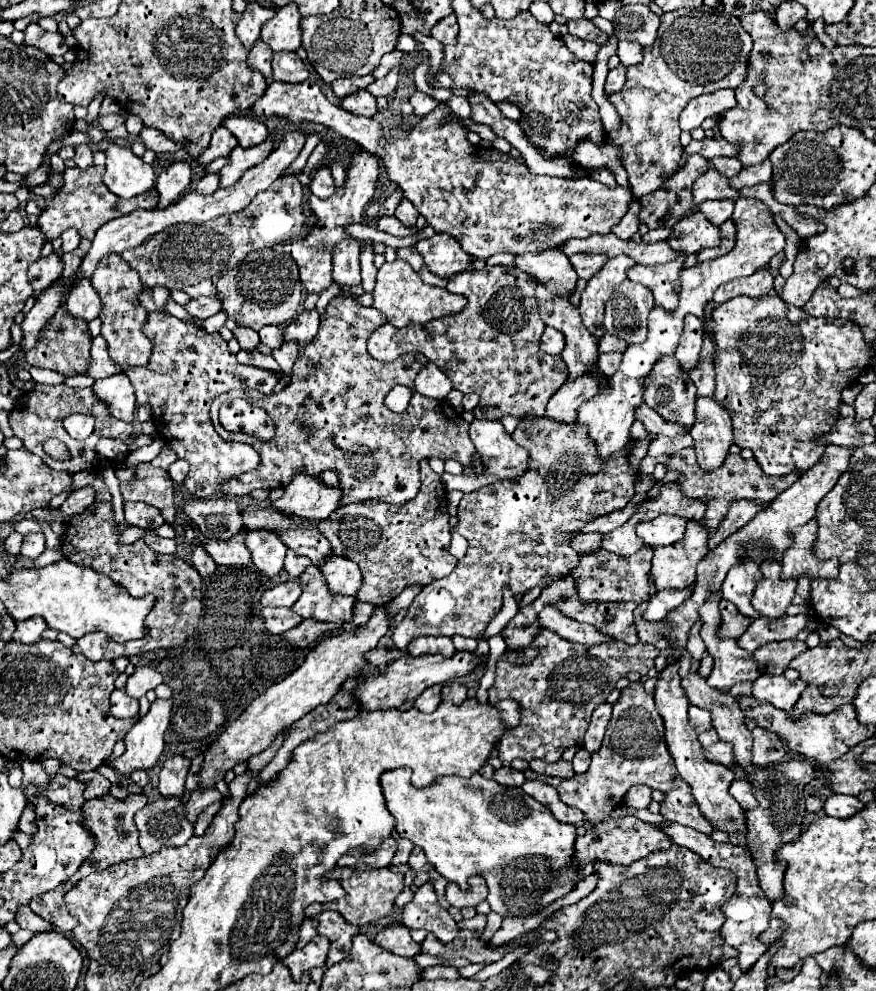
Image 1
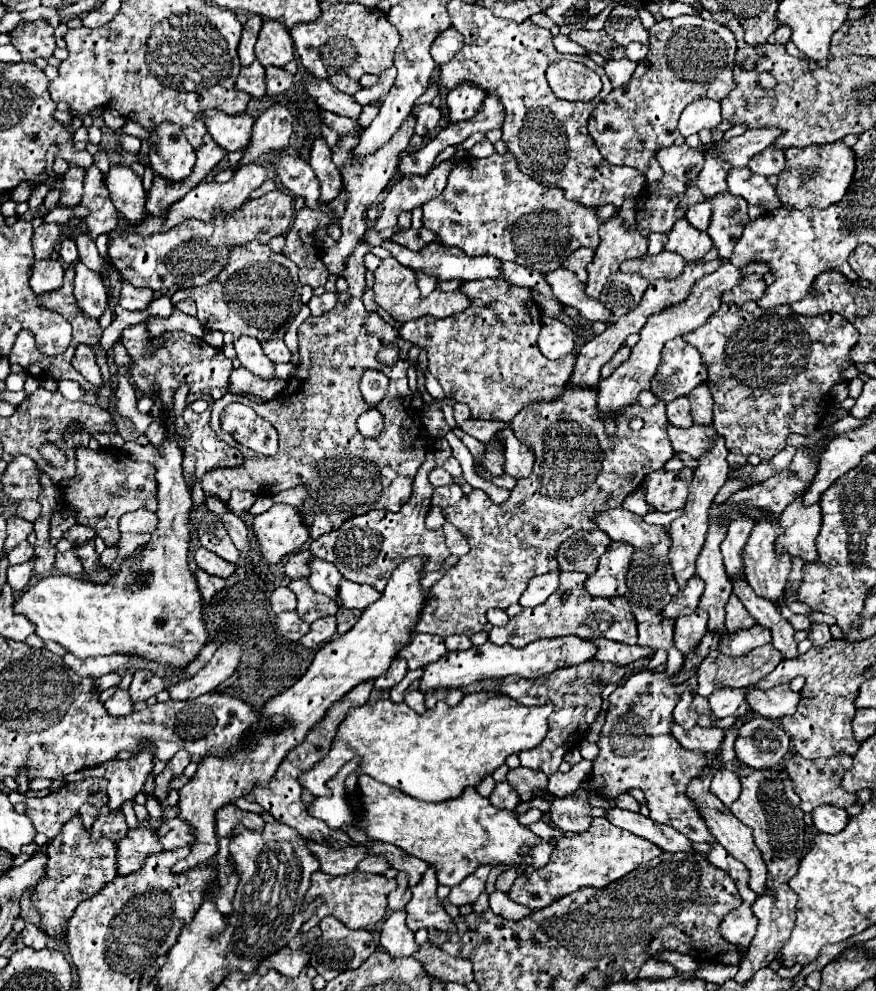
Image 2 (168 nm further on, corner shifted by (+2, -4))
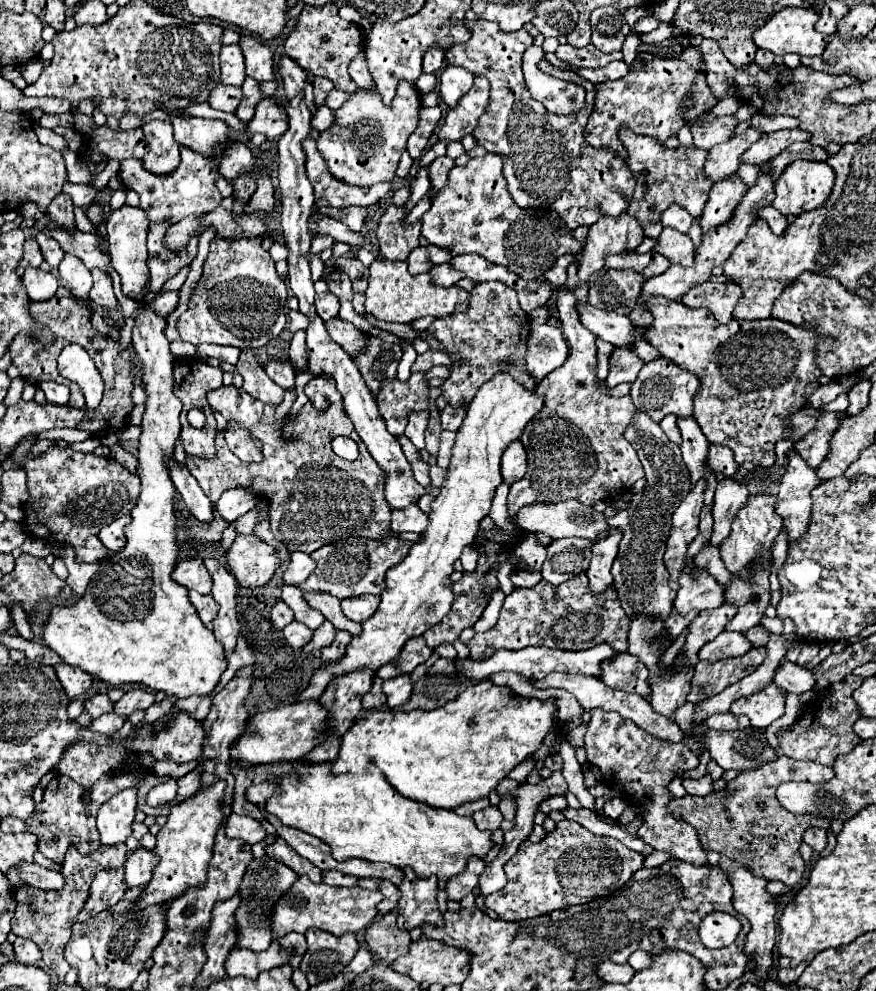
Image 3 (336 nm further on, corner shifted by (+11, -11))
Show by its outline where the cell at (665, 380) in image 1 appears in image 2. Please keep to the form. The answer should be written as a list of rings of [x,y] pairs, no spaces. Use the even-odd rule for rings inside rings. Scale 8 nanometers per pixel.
[[[676,398],[666,408],[668,408],[668,420],[672,426],[678,426],[678,428],[690,428],[692,426],[688,398]]]

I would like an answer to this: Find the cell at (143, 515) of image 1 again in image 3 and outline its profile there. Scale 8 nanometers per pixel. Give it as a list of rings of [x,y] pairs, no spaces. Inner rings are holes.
[[[125,515],[121,519],[115,519],[111,525],[105,525],[99,531],[99,539],[109,551],[121,551],[125,547],[125,525],[129,521],[131,521],[131,515]]]

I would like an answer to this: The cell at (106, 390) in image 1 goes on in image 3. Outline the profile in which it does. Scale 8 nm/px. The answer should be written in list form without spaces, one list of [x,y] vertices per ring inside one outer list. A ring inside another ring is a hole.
[[[41,383],[37,385],[39,389],[43,389],[47,401],[57,403],[57,405],[67,405],[69,403],[69,387],[67,385],[57,385],[57,383]]]

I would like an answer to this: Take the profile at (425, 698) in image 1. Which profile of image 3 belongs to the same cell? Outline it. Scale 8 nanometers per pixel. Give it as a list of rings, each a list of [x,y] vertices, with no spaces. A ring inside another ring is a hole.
[[[401,675],[397,679],[387,679],[383,683],[383,691],[387,695],[387,707],[399,707],[399,705],[405,705],[411,697],[411,679],[409,675]]]

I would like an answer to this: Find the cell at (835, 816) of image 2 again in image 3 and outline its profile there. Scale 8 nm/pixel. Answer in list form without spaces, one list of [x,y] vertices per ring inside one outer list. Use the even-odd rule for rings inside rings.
[[[813,827],[813,829],[807,829],[803,833],[803,841],[807,845],[811,845],[813,851],[821,853],[825,847],[827,847],[827,831],[825,829],[819,829],[819,827]]]

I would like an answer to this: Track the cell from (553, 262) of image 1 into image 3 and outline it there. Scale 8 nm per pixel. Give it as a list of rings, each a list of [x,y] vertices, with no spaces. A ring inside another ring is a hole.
[[[577,303],[577,311],[579,311],[581,325],[585,329],[589,329],[591,333],[595,333],[599,339],[603,339],[615,347],[619,347],[619,345],[631,347],[631,343],[635,341],[635,337],[631,333],[633,323],[629,323],[629,319],[625,315],[595,309],[589,303]]]

